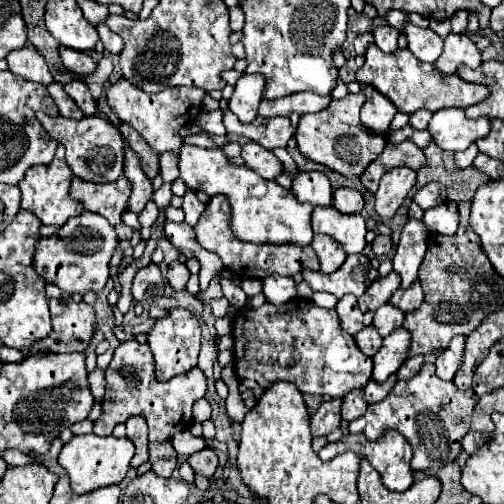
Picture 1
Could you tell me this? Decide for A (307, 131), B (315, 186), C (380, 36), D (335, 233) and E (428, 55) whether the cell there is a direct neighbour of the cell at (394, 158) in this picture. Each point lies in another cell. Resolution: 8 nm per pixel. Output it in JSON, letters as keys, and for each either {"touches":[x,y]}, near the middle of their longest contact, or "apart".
{"A":{"touches":[374,159]},"B":"apart","C":"apart","D":"apart","E":"apart"}

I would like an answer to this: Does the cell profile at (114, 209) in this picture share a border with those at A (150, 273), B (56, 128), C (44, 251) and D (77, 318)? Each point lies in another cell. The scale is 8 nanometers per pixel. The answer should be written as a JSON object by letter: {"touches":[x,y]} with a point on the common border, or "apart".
{"A":"apart","B":{"touches":[97,182]},"C":{"touches":[100,215]},"D":"apart"}

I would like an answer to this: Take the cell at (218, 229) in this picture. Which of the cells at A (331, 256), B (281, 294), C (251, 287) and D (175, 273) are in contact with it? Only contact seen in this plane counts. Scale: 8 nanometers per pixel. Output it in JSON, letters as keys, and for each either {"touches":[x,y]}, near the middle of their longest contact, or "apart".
{"A":{"touches":[316,256]},"B":{"touches":[276,274]},"C":{"touches":[251,277]},"D":"apart"}

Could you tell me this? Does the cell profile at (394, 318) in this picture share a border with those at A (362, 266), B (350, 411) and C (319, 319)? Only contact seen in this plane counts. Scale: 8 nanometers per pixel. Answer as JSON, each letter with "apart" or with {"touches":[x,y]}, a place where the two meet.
{"A":"apart","B":"apart","C":"apart"}

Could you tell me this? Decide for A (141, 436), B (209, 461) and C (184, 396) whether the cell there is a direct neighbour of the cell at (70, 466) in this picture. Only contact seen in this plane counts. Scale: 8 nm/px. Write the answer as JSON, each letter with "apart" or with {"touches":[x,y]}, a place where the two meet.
{"A":{"touches":[134,450]},"B":"apart","C":{"touches":[101,435]}}

